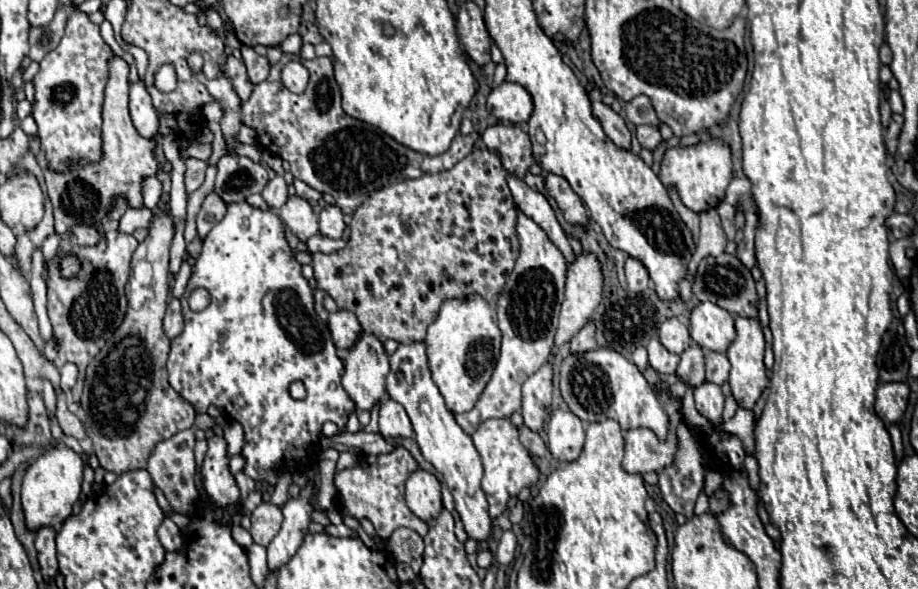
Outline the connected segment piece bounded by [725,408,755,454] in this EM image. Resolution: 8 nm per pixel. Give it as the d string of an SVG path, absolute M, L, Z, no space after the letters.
M739 408L737 414L725 422L725 430L735 434L741 442L747 454L755 454L755 438L753 438L753 412Z

